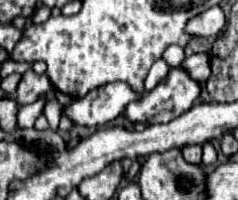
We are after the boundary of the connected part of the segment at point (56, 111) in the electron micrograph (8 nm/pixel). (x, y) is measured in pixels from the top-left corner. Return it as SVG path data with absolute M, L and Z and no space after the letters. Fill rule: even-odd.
M48 97L46 103L44 103L44 115L46 115L48 123L50 123L50 129L56 131L56 129L58 129L58 123L60 123L60 117L62 117L62 107L60 107L60 103L58 103L56 99Z

